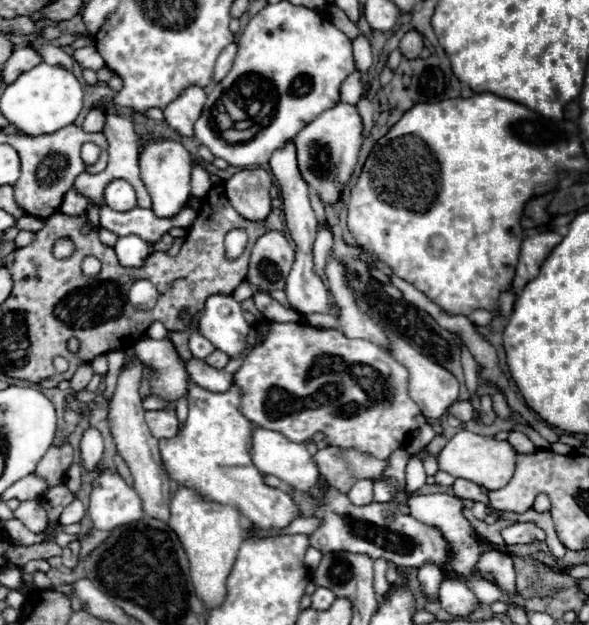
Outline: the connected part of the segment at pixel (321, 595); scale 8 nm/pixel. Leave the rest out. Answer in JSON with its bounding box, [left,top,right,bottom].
[312,587,334,609]

